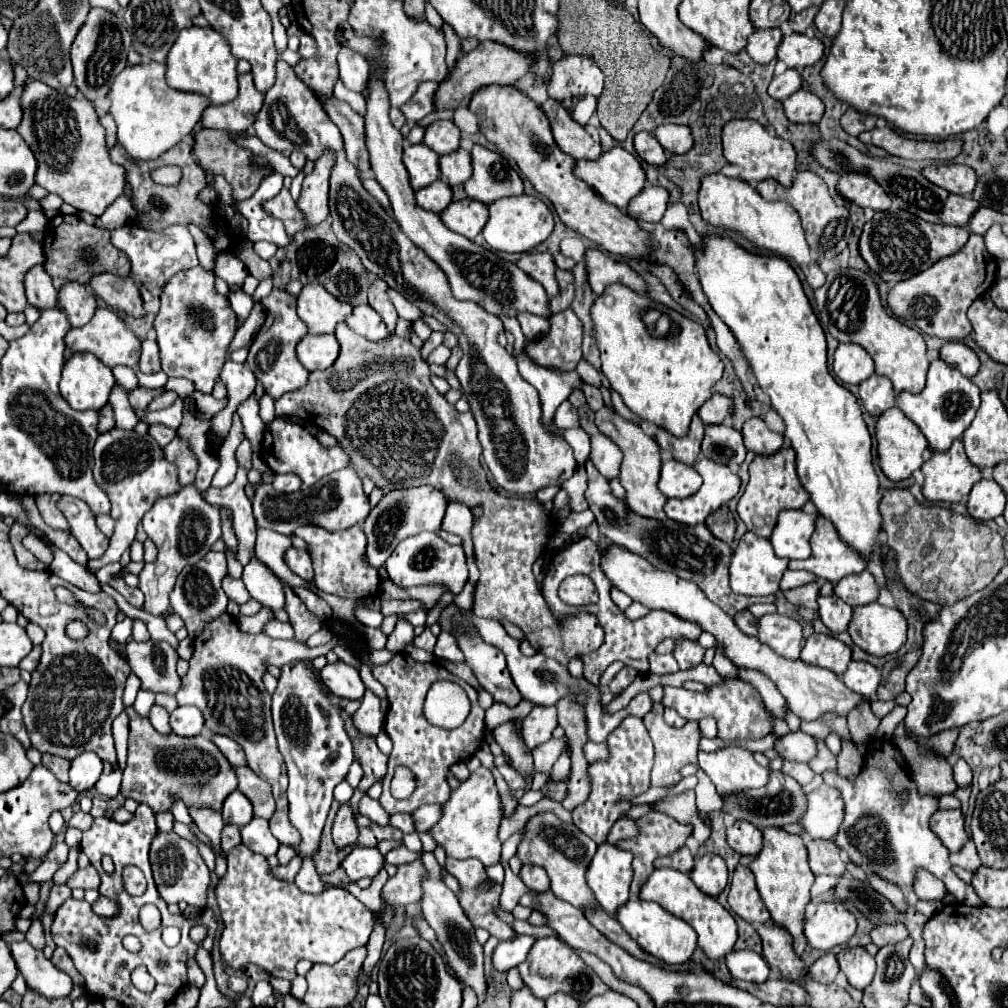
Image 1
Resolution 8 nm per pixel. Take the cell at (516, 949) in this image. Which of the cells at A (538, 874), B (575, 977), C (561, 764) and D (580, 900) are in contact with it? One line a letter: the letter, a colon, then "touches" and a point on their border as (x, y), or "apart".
A: apart
B: touches (527, 954)
C: apart
D: apart

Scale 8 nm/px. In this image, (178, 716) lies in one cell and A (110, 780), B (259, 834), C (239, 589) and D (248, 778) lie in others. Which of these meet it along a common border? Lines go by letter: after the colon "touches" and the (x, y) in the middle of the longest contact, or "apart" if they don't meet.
A: apart
B: apart
C: apart
D: apart

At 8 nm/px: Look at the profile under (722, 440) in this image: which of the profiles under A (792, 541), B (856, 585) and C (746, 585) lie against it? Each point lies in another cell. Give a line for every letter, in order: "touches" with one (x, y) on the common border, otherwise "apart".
A: apart
B: apart
C: apart

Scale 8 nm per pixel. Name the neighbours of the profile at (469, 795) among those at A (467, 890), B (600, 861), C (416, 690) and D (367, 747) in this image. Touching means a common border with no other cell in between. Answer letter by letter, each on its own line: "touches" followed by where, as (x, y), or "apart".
A: touches (467, 858)
B: apart
C: touches (447, 798)
D: apart

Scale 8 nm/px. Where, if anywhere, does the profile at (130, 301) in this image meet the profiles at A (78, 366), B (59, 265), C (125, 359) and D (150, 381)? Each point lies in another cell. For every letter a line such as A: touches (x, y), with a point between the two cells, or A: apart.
A: apart
B: touches (108, 272)
C: touches (114, 310)
D: apart

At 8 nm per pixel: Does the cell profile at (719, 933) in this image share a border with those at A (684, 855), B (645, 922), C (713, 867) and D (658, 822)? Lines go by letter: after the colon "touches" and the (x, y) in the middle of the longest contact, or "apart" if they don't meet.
A: touches (673, 869)
B: touches (673, 915)
C: touches (699, 888)
D: touches (644, 881)

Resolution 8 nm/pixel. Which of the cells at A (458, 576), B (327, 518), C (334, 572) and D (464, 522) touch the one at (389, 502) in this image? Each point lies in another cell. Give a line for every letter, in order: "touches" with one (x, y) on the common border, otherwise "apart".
A: touches (404, 539)
B: touches (367, 516)
C: touches (366, 537)
D: touches (443, 515)

